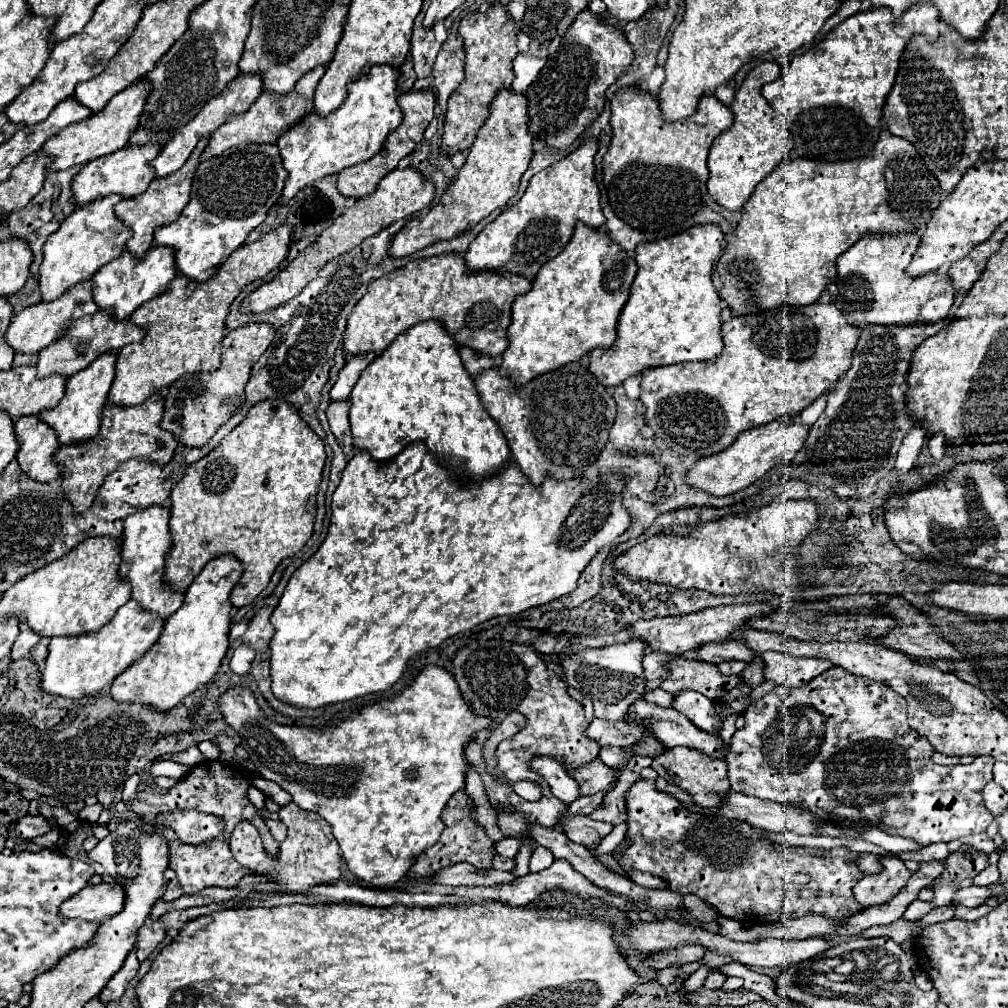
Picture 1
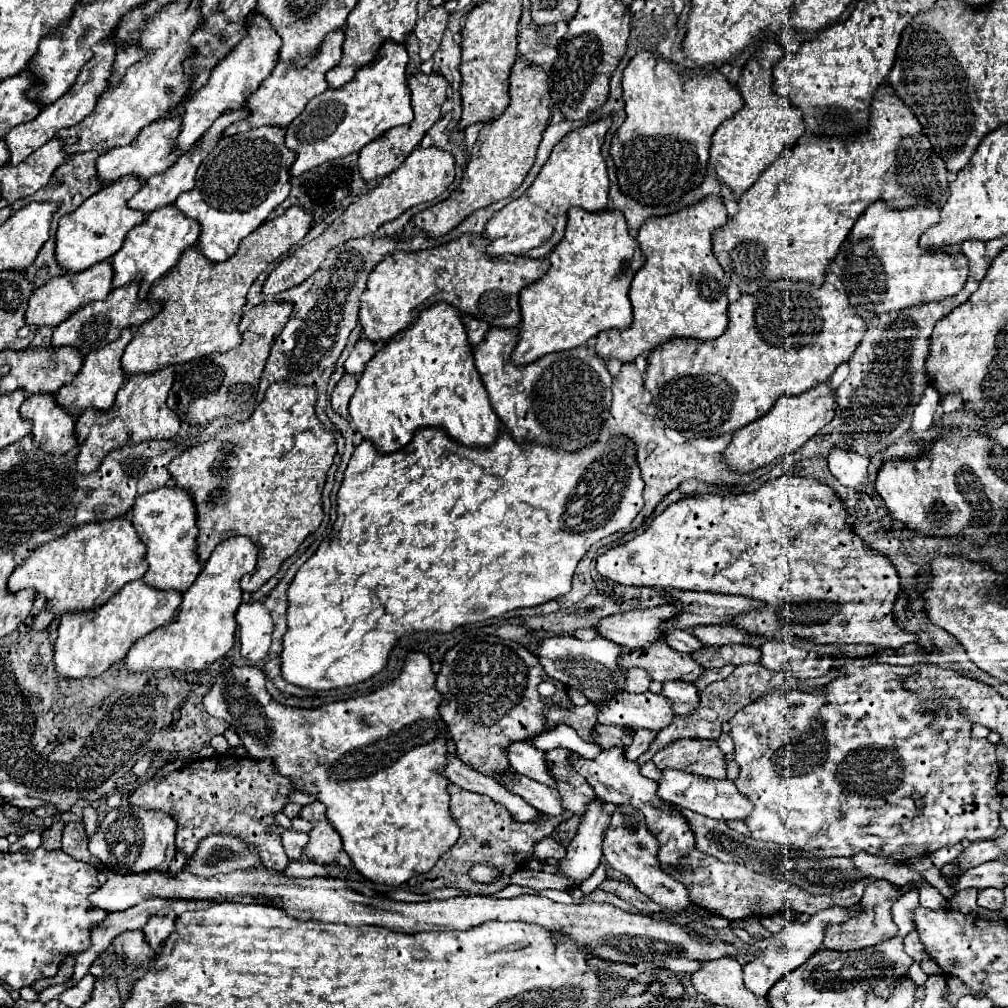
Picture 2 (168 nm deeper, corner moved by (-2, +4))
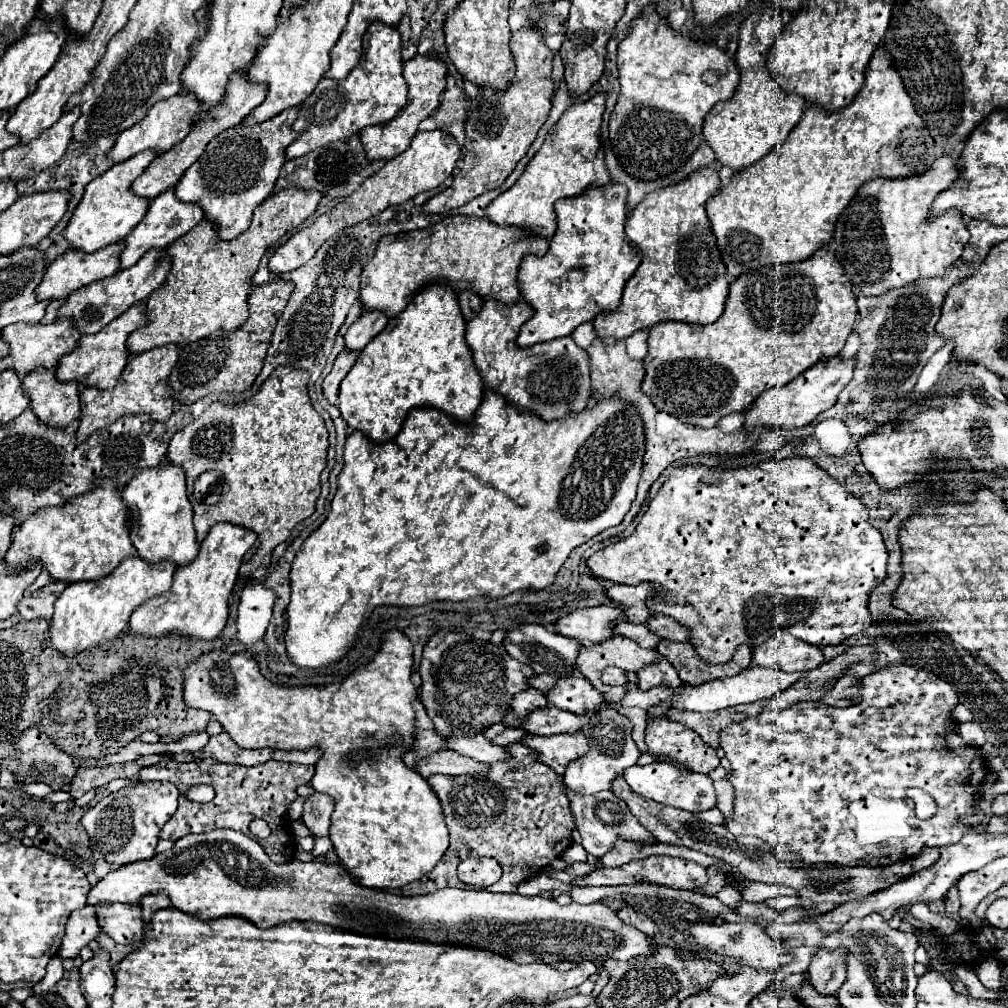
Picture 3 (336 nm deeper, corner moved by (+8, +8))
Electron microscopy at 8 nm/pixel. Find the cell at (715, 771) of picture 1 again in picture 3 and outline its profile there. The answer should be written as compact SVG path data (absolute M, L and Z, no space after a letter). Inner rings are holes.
M664 716L646 726L646 744L648 754L654 758L668 756L692 772L710 774L720 764L716 750L710 748L694 730L666 720Z

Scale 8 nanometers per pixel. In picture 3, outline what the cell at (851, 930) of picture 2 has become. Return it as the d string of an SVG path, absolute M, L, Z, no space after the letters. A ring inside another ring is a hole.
M838 946L834 950L822 948L812 956L812 962L808 966L810 984L818 994L836 994L838 988L846 980L846 958L848 958L846 946Z

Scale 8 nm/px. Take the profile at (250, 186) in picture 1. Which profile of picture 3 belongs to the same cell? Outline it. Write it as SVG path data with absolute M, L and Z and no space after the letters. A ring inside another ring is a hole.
M290 108L272 116L264 124L244 128L236 126L220 132L174 186L174 194L180 202L202 206L204 220L216 224L220 240L232 240L248 230L254 210L272 194L278 172L286 162L284 152L296 140L290 130L296 120L296 112L298 108Z

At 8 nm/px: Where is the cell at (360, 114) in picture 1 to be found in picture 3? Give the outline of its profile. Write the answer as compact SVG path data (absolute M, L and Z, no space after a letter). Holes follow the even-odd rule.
M374 22L366 34L366 50L352 72L344 80L322 78L314 92L302 102L298 118L292 124L298 138L286 148L286 158L296 160L330 142L358 134L366 126L390 122L406 106L406 92L408 86L402 78L400 34L392 26Z

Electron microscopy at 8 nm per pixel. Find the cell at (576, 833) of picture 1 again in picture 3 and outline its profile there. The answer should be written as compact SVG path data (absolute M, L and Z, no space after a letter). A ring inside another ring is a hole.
M446 750L446 752L438 752L438 756L430 756L426 760L418 760L418 768L416 768L424 778L432 776L432 774L450 774L450 776L460 776L460 774L470 774L470 776L478 776L478 774L488 774L490 766L478 760L472 760L470 756L462 756L458 752Z

